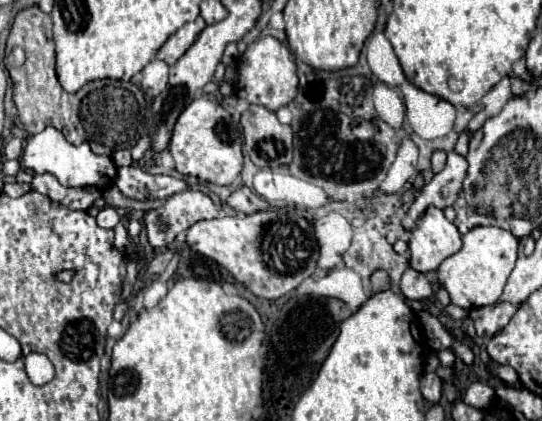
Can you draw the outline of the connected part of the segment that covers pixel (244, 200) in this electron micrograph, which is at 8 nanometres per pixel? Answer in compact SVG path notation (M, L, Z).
M242 186L242 188L236 188L226 204L238 212L244 212L244 214L252 214L252 212L258 212L258 210L264 210L268 206L268 202L264 202L260 196L256 196L248 186Z

